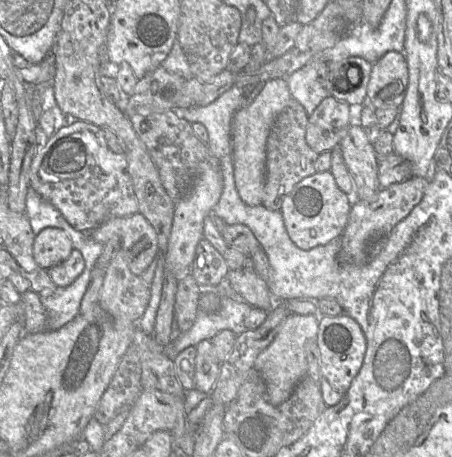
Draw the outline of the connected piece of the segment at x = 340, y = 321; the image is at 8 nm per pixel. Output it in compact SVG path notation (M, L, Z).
M349 315L319 316L315 342L320 352L319 387L327 407L341 401L363 364L366 339L360 325Z

